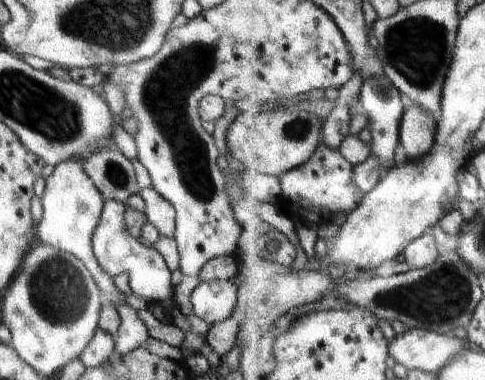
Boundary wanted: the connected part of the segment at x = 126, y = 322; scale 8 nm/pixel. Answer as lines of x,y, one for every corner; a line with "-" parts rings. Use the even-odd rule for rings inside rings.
111,304
117,310
121,319
121,325
116,334
116,353
117,355
127,355
129,351
135,351
137,347
147,347
149,335
138,311
128,305

